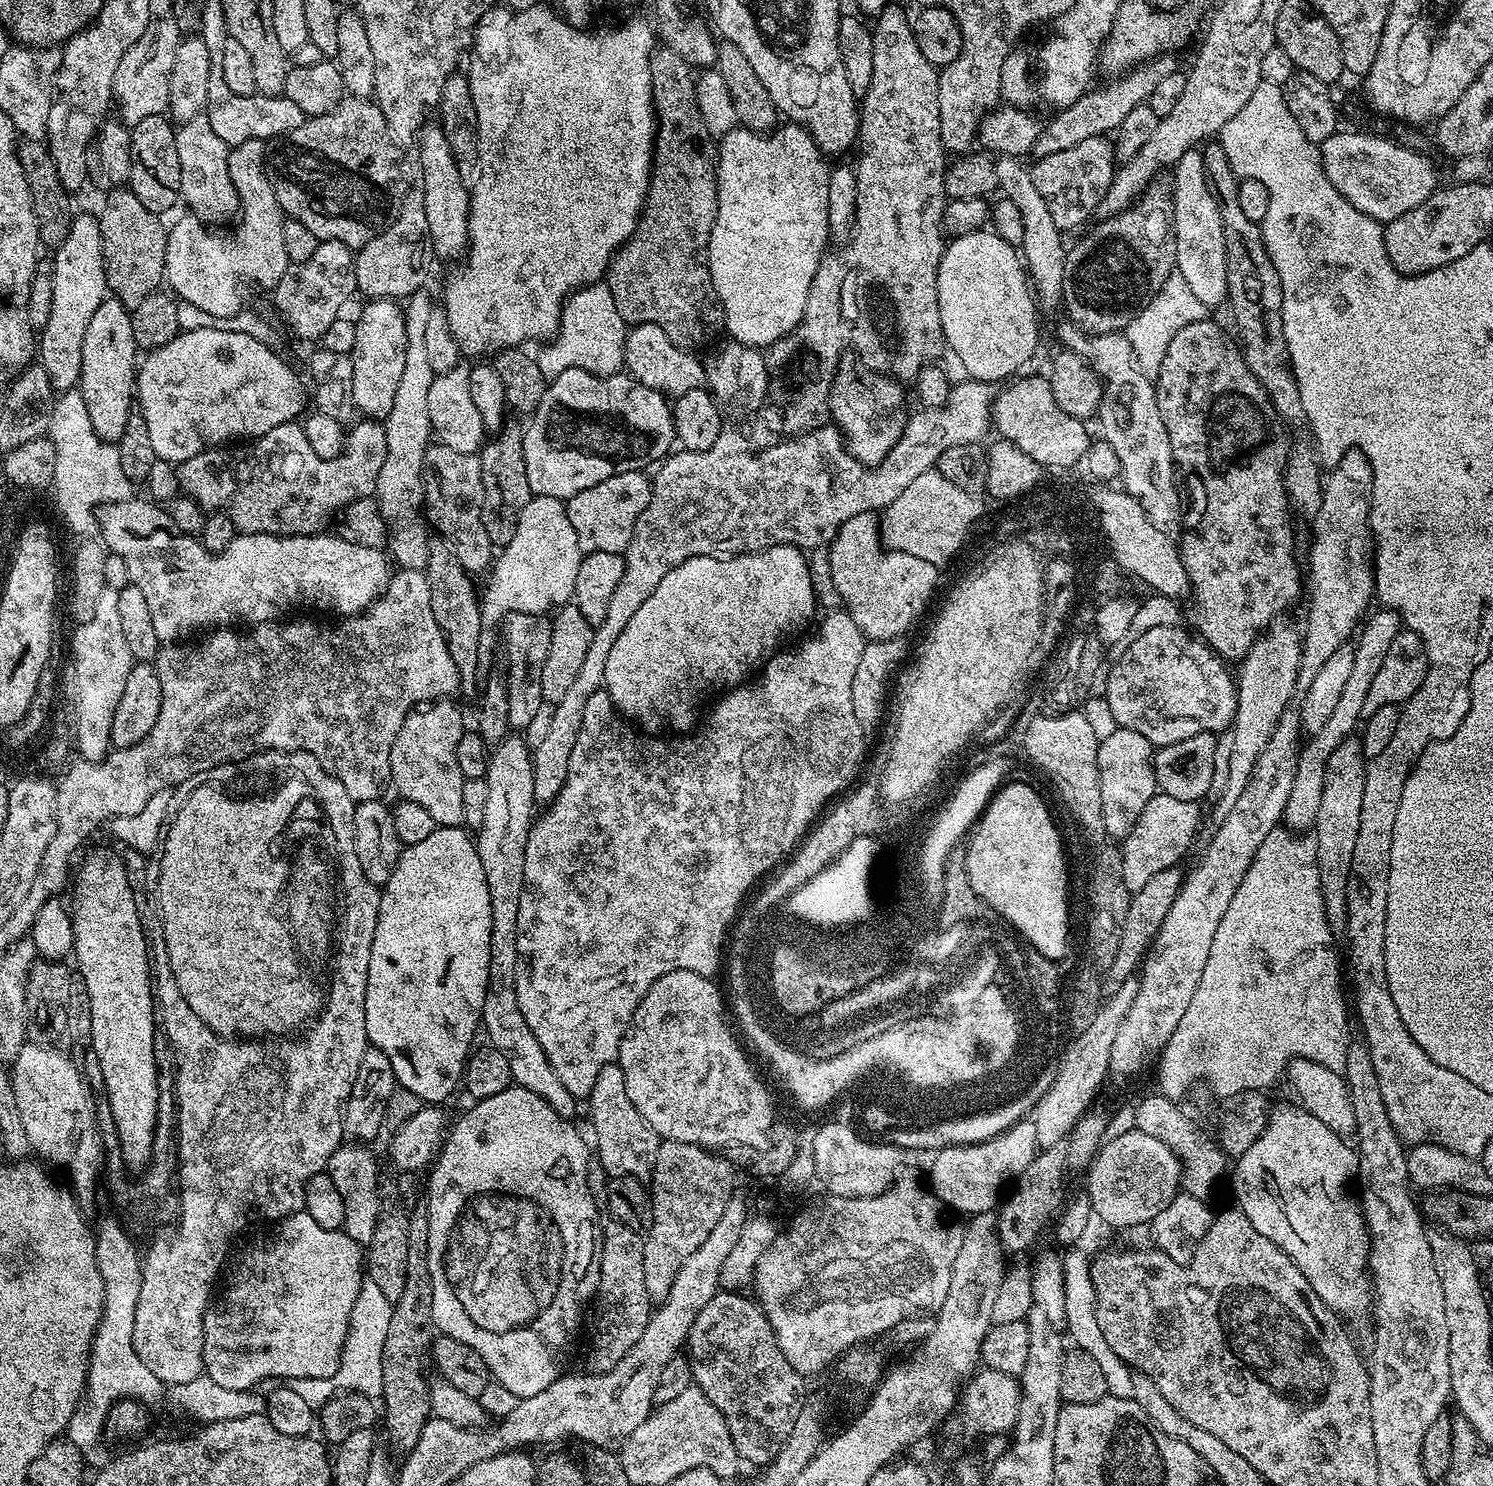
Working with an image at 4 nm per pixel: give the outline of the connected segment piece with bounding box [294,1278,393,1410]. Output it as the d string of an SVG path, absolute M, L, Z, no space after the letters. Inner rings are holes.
M361 1279L360 1288L354 1298L354 1306L348 1323L348 1333L344 1349L340 1355L340 1365L333 1376L325 1380L295 1381L295 1390L309 1403L313 1410L319 1409L324 1401L336 1395L341 1390L362 1392L373 1398L380 1398L383 1394L382 1352L385 1345L386 1330L389 1329L393 1301L378 1290L374 1281Z

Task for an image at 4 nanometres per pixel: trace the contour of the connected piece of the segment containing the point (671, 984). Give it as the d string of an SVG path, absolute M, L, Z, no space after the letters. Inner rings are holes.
M674 970L650 986L634 1010L628 1035L620 1039L618 1063L626 1078L626 1094L661 1140L698 1144L709 1150L727 1150L739 1144L764 1146L769 1143L774 1121L772 1096L724 1021L726 1000L720 997L716 982L690 970Z

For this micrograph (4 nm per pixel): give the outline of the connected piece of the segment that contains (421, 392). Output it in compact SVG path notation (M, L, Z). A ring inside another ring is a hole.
M427 287L420 288L417 290L413 296L407 297L406 303L403 305L404 309L404 321L406 322L406 366L402 369L402 379L398 381L398 390L394 393L394 406L390 406L390 414L386 417L386 419L382 422L384 426L384 433L386 434L386 462L382 462L382 470L378 474L378 482L376 483L376 491L374 493L375 499L380 502L380 509L386 512L394 512L397 515L402 517L408 517L412 514L413 510L423 507L424 503L424 452L427 450L430 437L433 435L433 428L431 424L430 418L430 410L427 409L429 405L429 393L432 379L434 377L434 373L430 368L429 357L426 354L426 345L425 345L425 333L426 333L426 325L429 324L429 317L434 309L434 303L432 303L432 296L428 293L429 289Z

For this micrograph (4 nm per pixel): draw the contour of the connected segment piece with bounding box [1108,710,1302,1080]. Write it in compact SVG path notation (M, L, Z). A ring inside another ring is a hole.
M1289 710L1274 726L1274 734L1270 742L1266 742L1266 750L1257 758L1249 781L1238 797L1238 802L1230 806L1230 814L1215 826L1216 833L1208 844L1208 849L1200 856L1200 861L1191 869L1187 869L1184 885L1180 887L1178 898L1174 898L1169 913L1158 929L1154 943L1143 961L1138 972L1140 985L1134 994L1134 1002L1130 1002L1130 1010L1126 1010L1126 1018L1122 1018L1122 1026L1118 1026L1118 1034L1114 1034L1114 1046L1110 1046L1108 1062L1109 1077L1124 1080L1127 1076L1136 1076L1148 1064L1148 1059L1155 1057L1163 1049L1164 1044L1174 1030L1178 1030L1178 1022L1182 1022L1182 1014L1186 1014L1186 1006L1190 1006L1190 998L1194 998L1194 990L1198 990L1202 970L1206 970L1206 958L1210 958L1210 946L1214 946L1214 934L1218 931L1218 922L1226 914L1226 906L1230 906L1230 898L1234 896L1238 886L1257 850L1269 833L1275 831L1284 815L1284 807L1290 798L1290 786L1294 786L1296 758L1302 747L1302 725L1300 713Z

